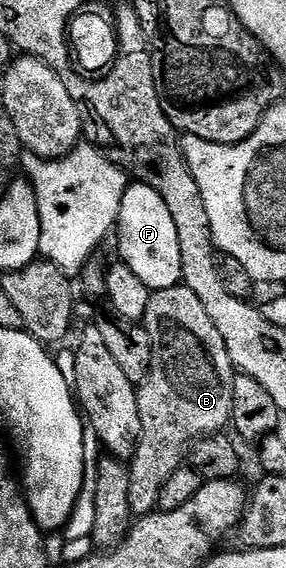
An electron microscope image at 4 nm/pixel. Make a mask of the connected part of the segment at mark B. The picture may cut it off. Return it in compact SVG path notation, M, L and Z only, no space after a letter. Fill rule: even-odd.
M183 283L169 289L155 290L150 303L146 303L146 315L142 324L144 330L150 335L152 362L146 379L136 391L142 431L138 439L138 447L128 465L130 507L137 518L147 517L157 508L158 495L162 495L162 487L166 484L166 479L170 479L174 471L182 468L186 461L186 454L195 442L229 428L232 419L234 376L230 351L226 351L226 343L222 335L218 335L218 327L214 327L210 315L206 315L206 307L202 307L198 295L194 295L194 291L187 289Z

